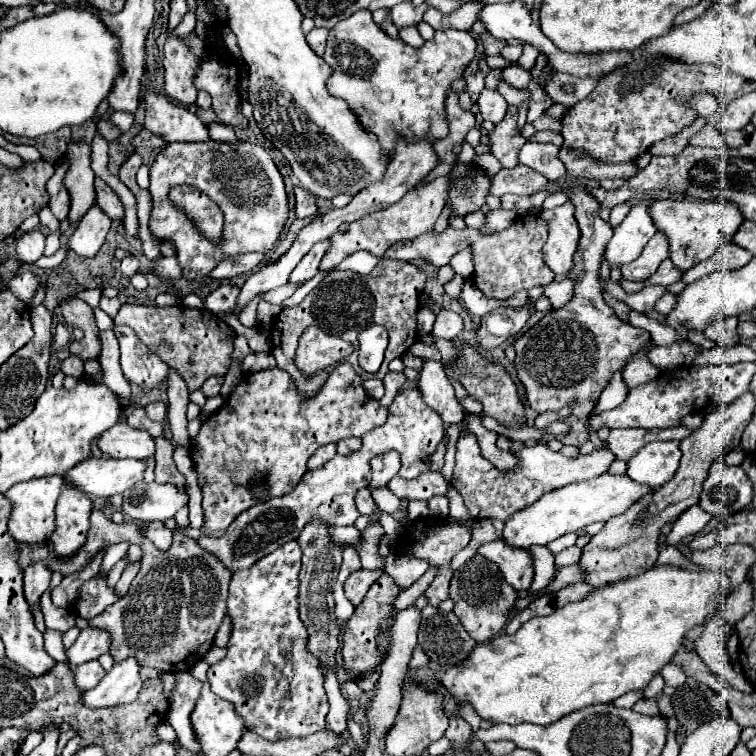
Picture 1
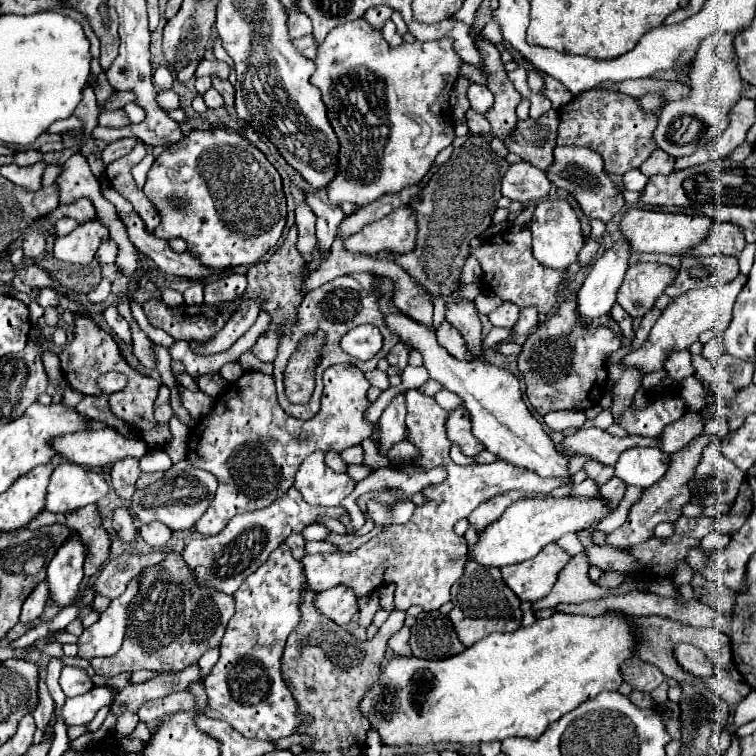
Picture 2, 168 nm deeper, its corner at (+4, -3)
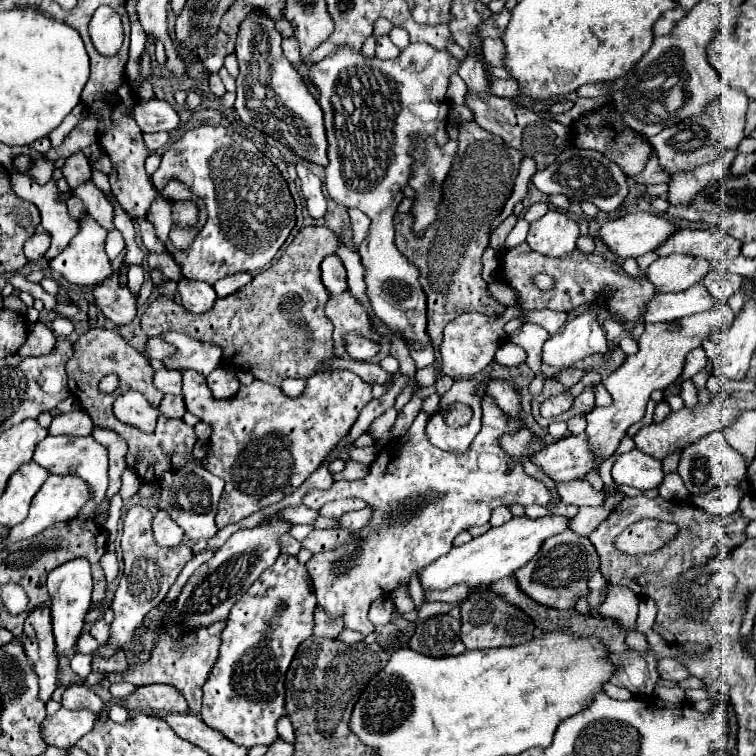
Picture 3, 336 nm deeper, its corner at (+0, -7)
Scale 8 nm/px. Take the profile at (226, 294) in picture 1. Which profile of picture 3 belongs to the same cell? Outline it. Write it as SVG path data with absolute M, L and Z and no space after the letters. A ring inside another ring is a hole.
M236 273L236 275L228 275L220 281L214 283L214 291L218 297L226 297L226 295L232 295L234 291L238 291L240 287L244 287L246 283L252 281L252 275L250 273Z

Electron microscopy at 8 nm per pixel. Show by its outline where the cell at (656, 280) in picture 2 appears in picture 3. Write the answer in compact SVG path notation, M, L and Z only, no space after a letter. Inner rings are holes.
M670 255L658 257L648 269L648 279L656 285L658 293L684 291L694 283L700 283L710 271L708 259L696 259L692 255Z

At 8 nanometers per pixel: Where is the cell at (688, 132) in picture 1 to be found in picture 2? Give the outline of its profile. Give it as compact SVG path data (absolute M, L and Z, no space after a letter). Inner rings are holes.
M656 149L656 151L652 151L652 155L646 159L646 163L644 163L640 169L642 169L642 173L648 175L648 177L650 177L650 175L656 175L656 173L666 175L666 173L674 171L674 161L676 161L676 159L672 159L666 151Z

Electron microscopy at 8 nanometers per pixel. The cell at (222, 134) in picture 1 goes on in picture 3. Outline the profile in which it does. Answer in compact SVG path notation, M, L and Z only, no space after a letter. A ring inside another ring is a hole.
M162 99L138 101L134 109L134 117L144 133L148 131L172 131L178 127L176 109Z

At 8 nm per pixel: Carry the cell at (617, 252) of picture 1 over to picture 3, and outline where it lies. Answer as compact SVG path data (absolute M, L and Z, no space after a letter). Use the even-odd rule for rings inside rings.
M600 303L590 305L588 311L570 319L560 333L550 337L542 347L542 363L558 369L574 367L578 361L594 355L606 353L608 343L606 335L598 323L596 307Z

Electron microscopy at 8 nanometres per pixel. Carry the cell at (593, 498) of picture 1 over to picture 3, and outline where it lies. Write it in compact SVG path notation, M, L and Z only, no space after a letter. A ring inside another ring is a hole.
M552 515L552 517L542 517L542 519L530 519L530 517L514 517L508 523L504 523L502 527L494 527L490 531L486 531L484 535L468 541L466 545L454 547L448 555L440 557L438 561L430 563L430 567L424 567L424 571L420 573L420 585L422 591L444 591L450 589L452 585L468 585L472 587L480 587L480 585L492 585L502 577L510 577L514 575L514 571L522 565L526 565L540 549L540 545L552 537L558 535L560 531L568 529L568 519L560 517L560 515Z

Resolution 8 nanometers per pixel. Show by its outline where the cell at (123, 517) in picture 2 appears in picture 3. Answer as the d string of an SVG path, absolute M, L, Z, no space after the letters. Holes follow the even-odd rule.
M134 505L128 509L124 517L122 557L124 557L124 575L118 583L112 601L114 623L110 625L110 639L108 639L108 645L114 649L120 649L132 637L136 625L142 623L148 611L154 609L164 599L164 595L169 592L172 583L175 583L176 577L180 575L182 567L194 557L194 553L186 545L170 549L156 545L152 535L152 513L142 505Z

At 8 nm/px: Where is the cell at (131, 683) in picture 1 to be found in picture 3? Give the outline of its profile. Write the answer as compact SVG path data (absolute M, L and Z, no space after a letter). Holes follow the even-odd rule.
M60 707L58 713L46 715L44 723L40 723L40 737L46 745L70 749L94 727L94 721L96 715L92 711L70 711Z

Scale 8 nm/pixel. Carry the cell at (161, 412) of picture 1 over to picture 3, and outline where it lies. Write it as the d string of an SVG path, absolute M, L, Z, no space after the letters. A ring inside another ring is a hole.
M164 395L162 399L162 405L160 405L160 413L164 413L166 417L184 417L186 413L186 403L184 403L184 397L182 395Z

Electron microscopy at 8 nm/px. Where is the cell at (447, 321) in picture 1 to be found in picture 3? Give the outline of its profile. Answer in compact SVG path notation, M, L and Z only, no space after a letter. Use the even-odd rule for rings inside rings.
M512 305L506 307L506 311L502 315L482 315L482 313L464 313L460 317L456 317L454 321L450 321L444 327L444 341L440 345L440 355L444 361L444 375L452 377L452 379L464 379L464 377L472 377L478 375L482 369L486 369L488 363L492 363L496 349L504 343L506 333L504 333L504 325L514 319L520 317L524 313L524 307L520 305Z

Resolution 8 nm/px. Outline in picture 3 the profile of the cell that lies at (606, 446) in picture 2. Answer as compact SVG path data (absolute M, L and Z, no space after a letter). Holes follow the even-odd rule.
M566 435L560 441L546 445L530 459L552 481L572 481L588 473L596 459L586 443L586 435Z

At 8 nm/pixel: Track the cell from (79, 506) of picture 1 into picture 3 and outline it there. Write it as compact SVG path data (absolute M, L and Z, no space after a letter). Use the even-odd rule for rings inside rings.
M72 559L54 571L48 573L48 593L52 599L52 623L54 623L54 639L56 639L56 651L58 659L76 645L82 629L84 629L84 617L90 609L90 599L92 599L92 573L90 573L90 563L88 559Z

